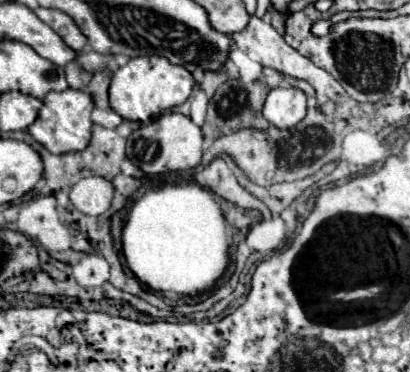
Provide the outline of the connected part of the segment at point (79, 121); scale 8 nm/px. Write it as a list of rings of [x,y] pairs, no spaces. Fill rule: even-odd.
[[[66,89],[62,93],[48,93],[42,99],[42,103],[44,105],[38,111],[38,119],[28,127],[30,135],[54,155],[86,149],[90,141],[90,129],[92,129],[92,121],[90,121],[90,113],[94,109],[92,97],[84,91]]]

